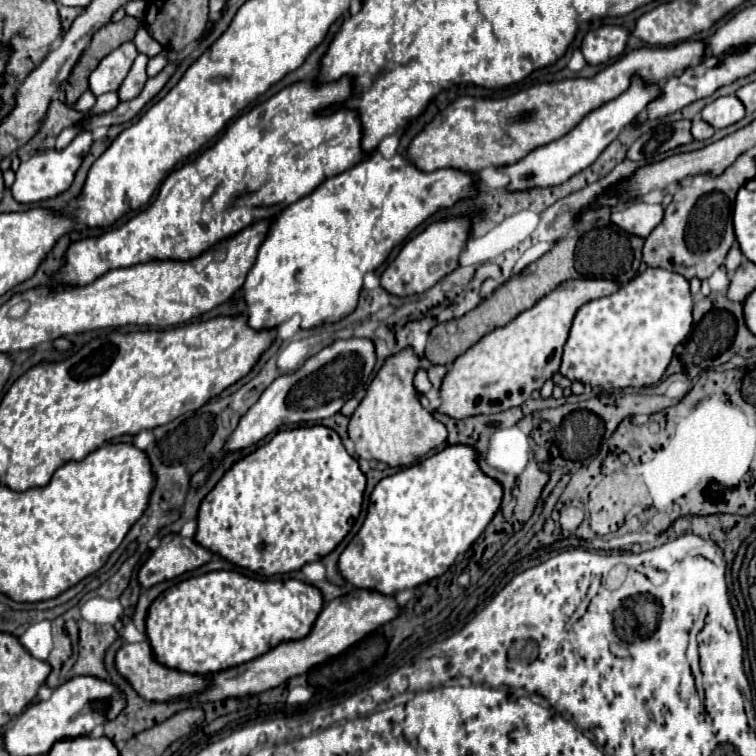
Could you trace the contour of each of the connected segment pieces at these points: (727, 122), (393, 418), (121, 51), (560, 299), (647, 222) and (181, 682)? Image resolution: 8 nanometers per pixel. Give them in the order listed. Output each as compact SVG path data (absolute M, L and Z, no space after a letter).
M722 96L704 106L700 116L712 128L726 128L744 118L744 104L736 96Z
M402 350L386 360L368 386L366 398L356 408L348 424L348 436L360 458L376 458L390 466L410 466L446 440L446 426L434 420L432 412L420 406L418 394L412 386L414 372L422 366L420 362L422 360L414 350Z
M124 42L112 54L104 56L98 64L98 68L90 74L88 78L88 90L94 96L106 94L106 92L116 92L120 84L124 82L126 74L130 72L130 66L134 58L138 56L138 50L134 42Z
M566 280L558 288L554 288L550 294L546 294L542 300L538 300L530 310L520 312L512 322L508 322L502 328L492 330L490 334L482 336L474 346L470 346L462 356L458 356L452 362L452 368L442 378L438 396L442 404L436 408L436 412L442 412L454 420L464 420L478 414L496 414L502 410L508 410L512 406L520 406L534 390L540 390L542 384L554 376L554 372L560 370L560 358L562 358L562 346L568 338L570 324L574 314L580 306L584 306L590 300L608 296L618 290L616 282L610 280Z
M632 202L612 212L612 222L622 230L646 238L664 218L664 208L660 204Z
M148 642L120 646L120 650L114 656L114 666L120 672L120 676L124 676L146 702L168 702L168 700L176 700L176 698L188 698L196 692L202 692L208 686L206 678L202 678L202 676L170 670L170 668L158 664L154 660L154 654L152 654L152 648Z

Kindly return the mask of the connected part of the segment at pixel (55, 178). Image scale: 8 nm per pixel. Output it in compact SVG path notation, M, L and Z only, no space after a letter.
M80 132L64 150L38 150L34 156L30 156L26 162L20 164L20 168L16 170L16 182L12 184L12 196L22 202L22 204L32 204L32 202L40 202L40 200L48 200L58 196L60 192L68 190L76 170L82 164L82 158L88 154L92 144L92 136L90 132Z

